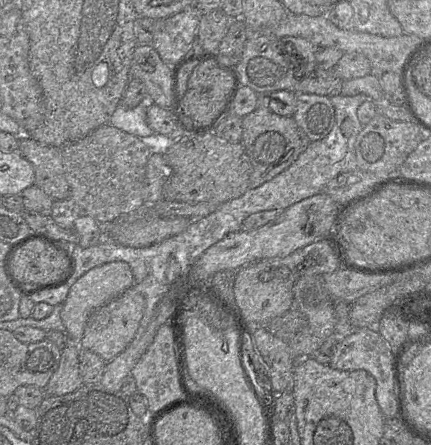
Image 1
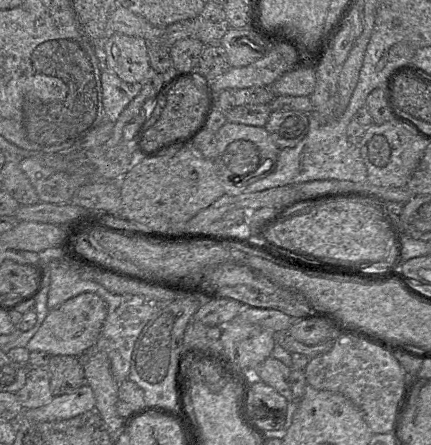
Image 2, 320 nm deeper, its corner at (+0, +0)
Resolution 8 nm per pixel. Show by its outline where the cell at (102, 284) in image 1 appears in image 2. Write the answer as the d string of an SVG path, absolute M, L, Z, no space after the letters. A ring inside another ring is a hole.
M85 292L50 309L37 332L25 348L29 352L42 351L49 355L79 357L98 340L107 316L107 304L97 294Z

